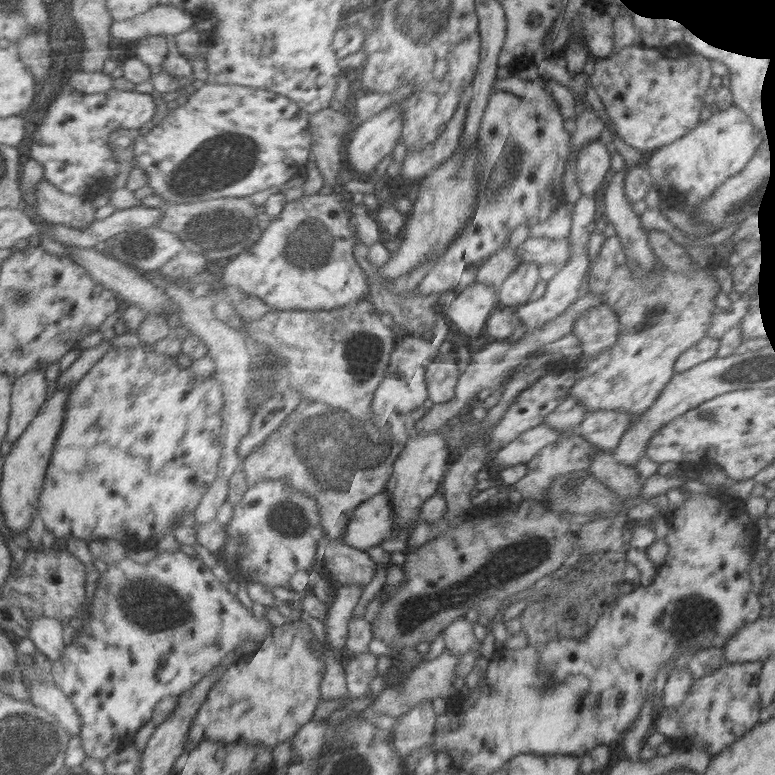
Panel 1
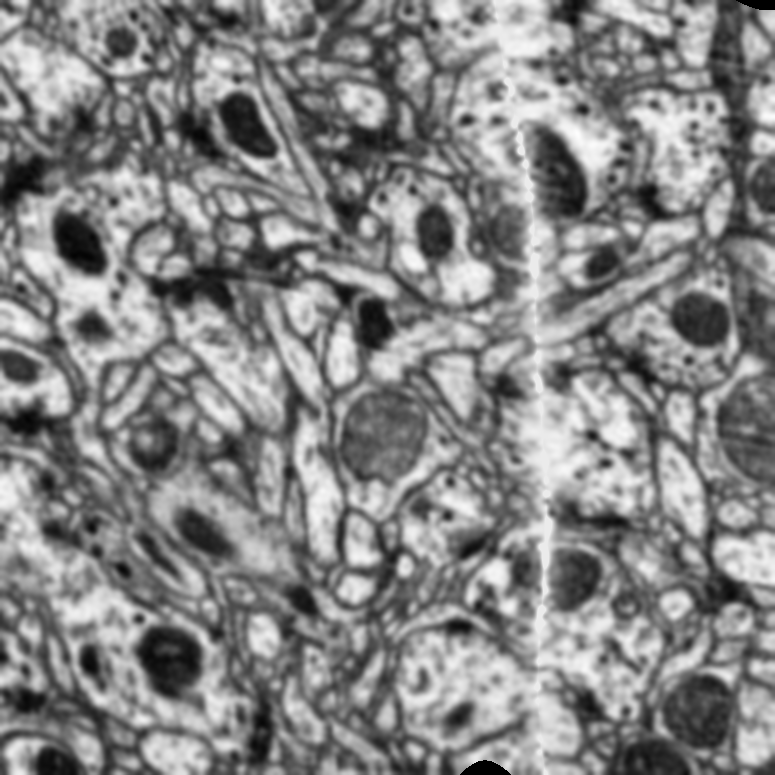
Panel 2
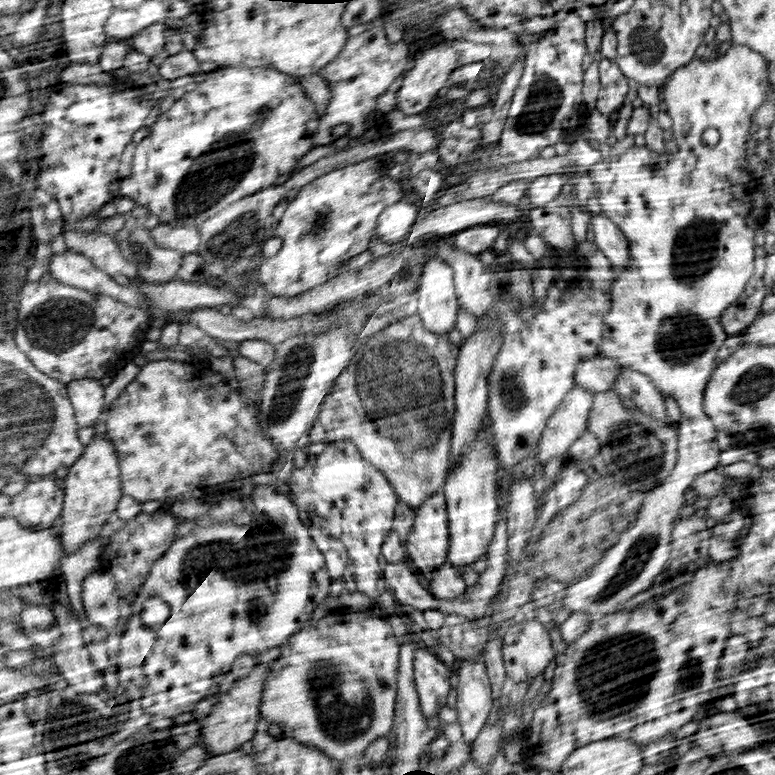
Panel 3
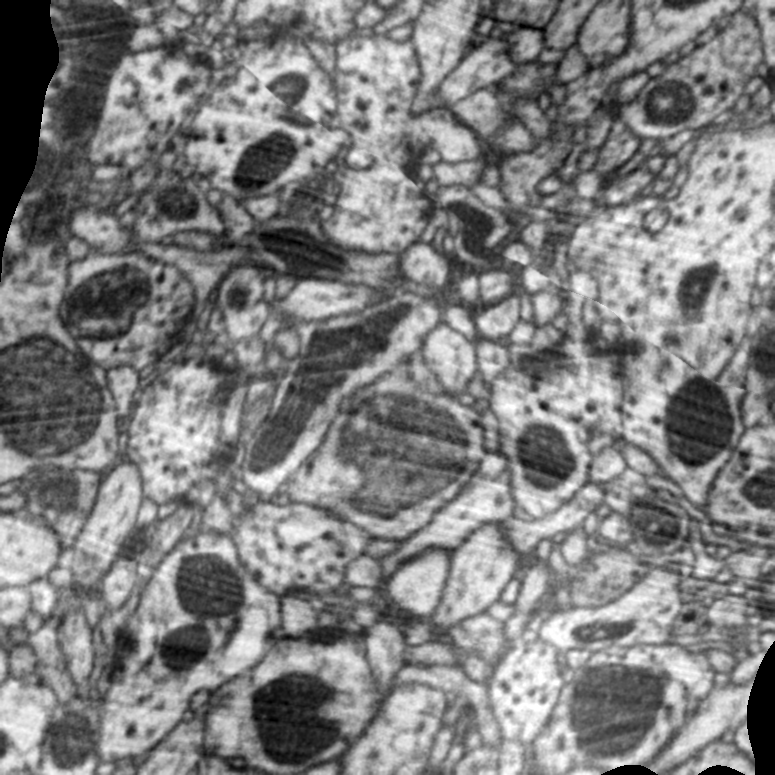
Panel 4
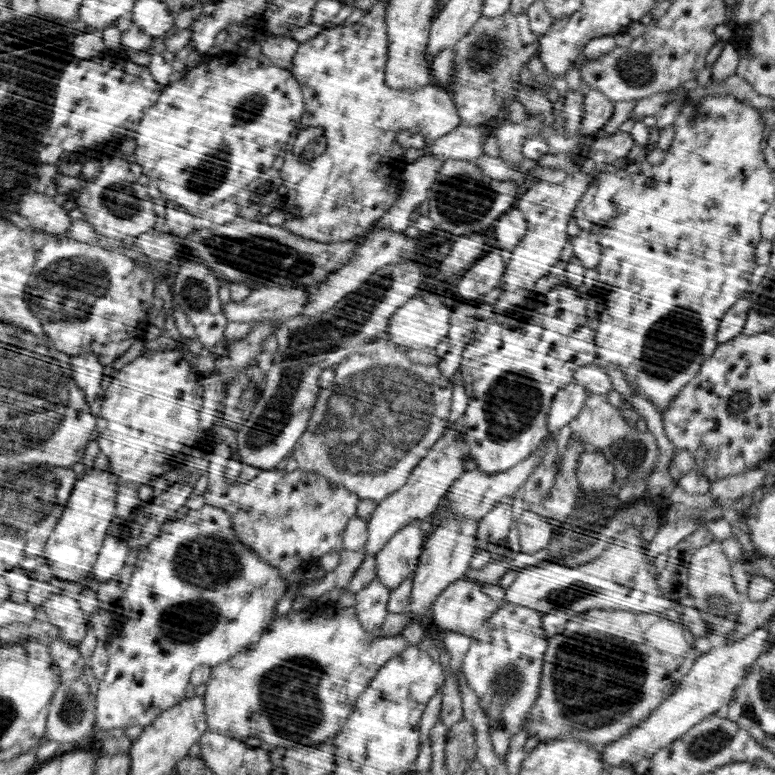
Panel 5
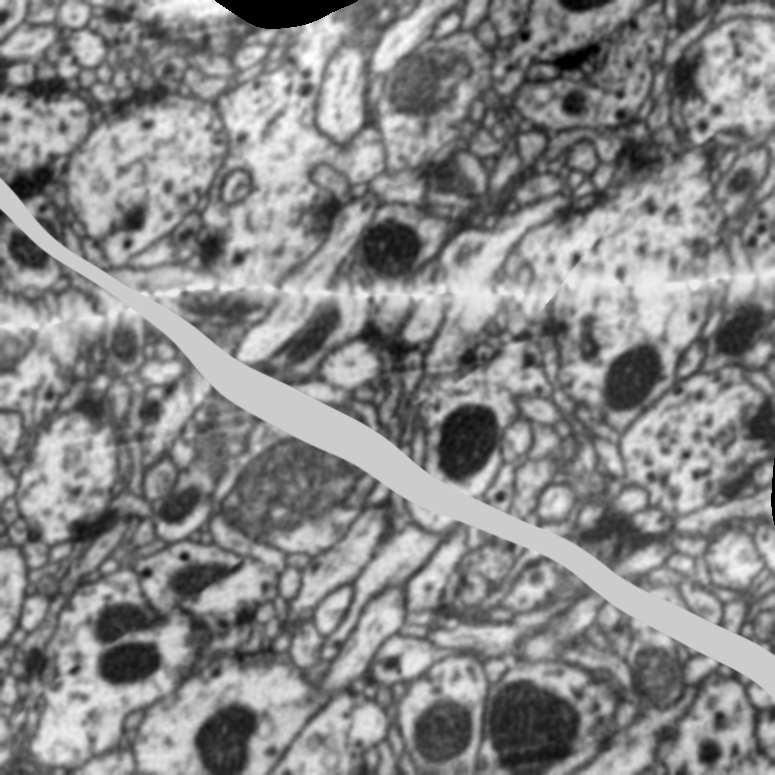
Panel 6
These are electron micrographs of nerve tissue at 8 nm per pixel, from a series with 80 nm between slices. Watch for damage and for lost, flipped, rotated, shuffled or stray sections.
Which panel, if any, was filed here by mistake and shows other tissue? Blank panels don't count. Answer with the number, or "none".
none

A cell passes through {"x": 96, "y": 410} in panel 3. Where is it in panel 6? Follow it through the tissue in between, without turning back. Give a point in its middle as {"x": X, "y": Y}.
{"x": 8, "y": 428}

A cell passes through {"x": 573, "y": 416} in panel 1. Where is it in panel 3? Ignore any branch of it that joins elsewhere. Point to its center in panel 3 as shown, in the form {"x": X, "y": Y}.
{"x": 597, "y": 375}

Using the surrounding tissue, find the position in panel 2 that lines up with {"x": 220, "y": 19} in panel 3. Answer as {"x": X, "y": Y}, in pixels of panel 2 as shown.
{"x": 559, "y": 14}

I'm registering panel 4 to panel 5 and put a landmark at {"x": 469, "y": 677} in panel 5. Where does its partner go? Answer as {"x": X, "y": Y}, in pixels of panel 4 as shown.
{"x": 488, "y": 710}

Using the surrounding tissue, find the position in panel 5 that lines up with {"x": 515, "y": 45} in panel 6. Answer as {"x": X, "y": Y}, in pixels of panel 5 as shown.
{"x": 568, "y": 20}

